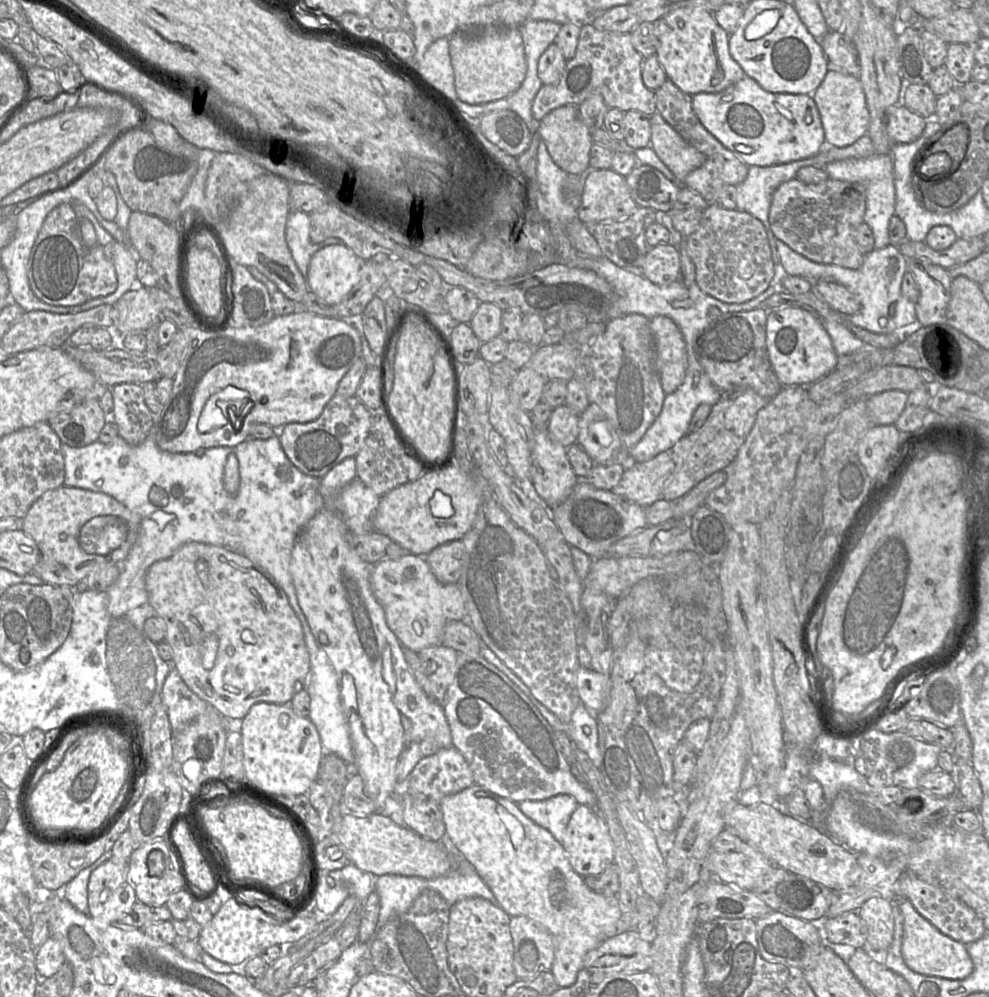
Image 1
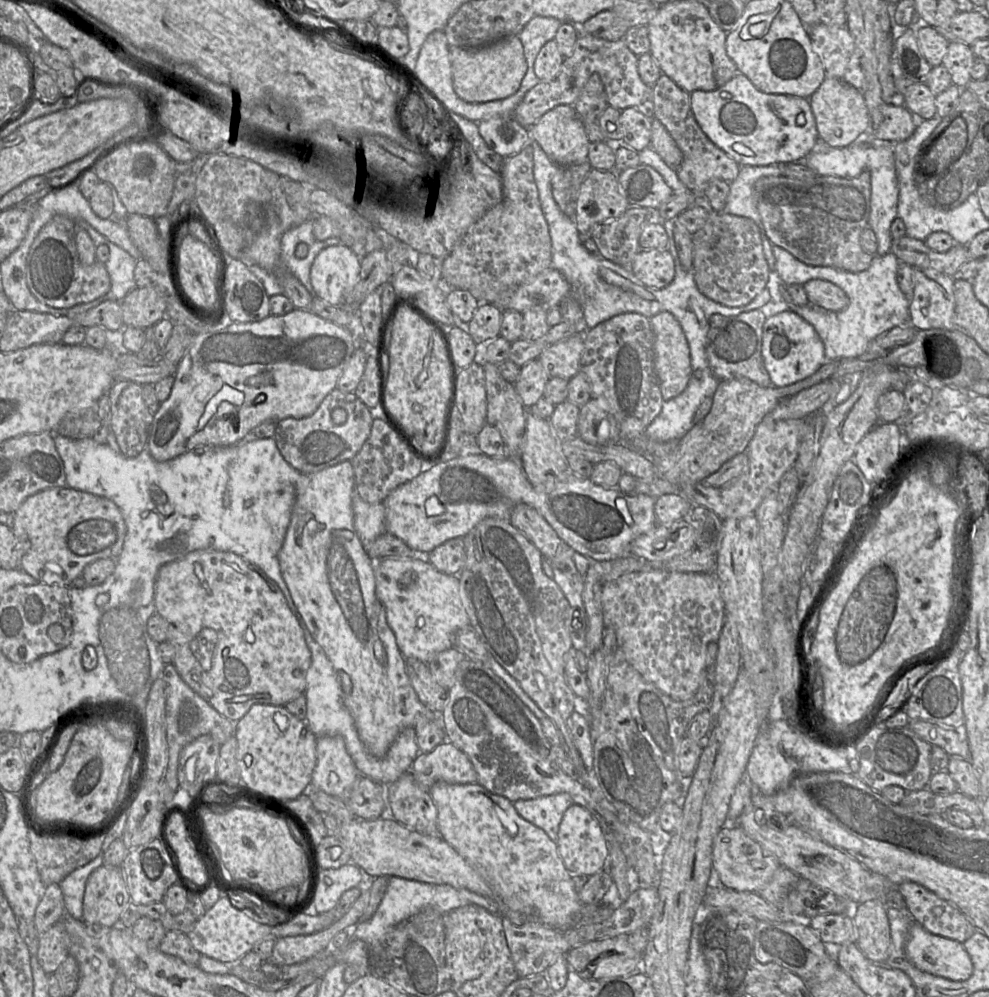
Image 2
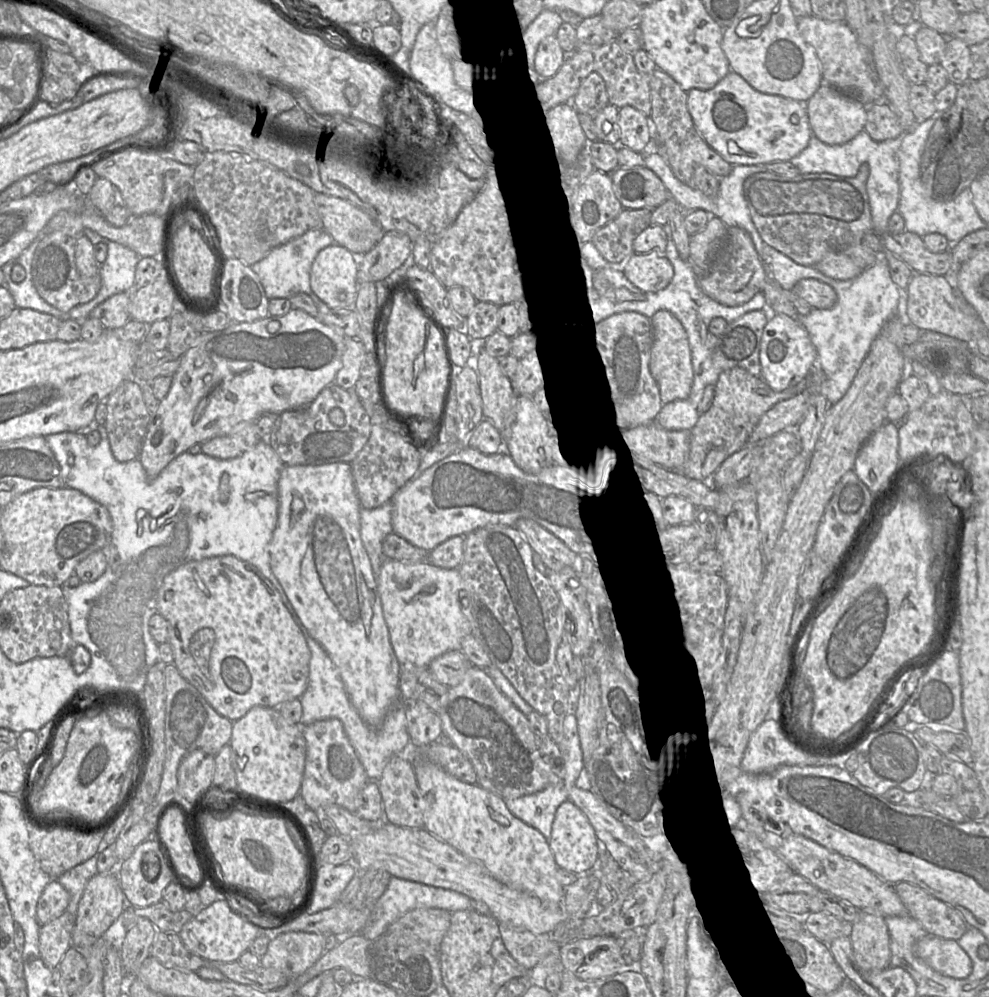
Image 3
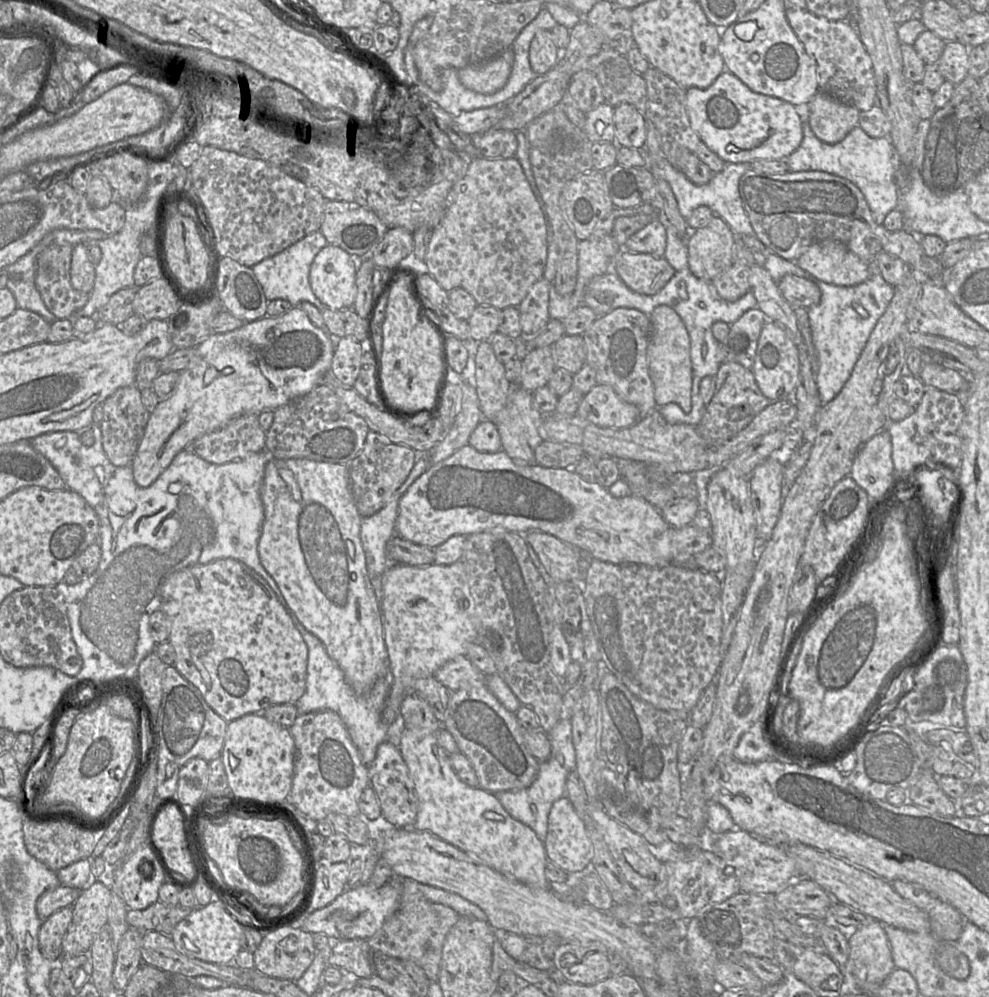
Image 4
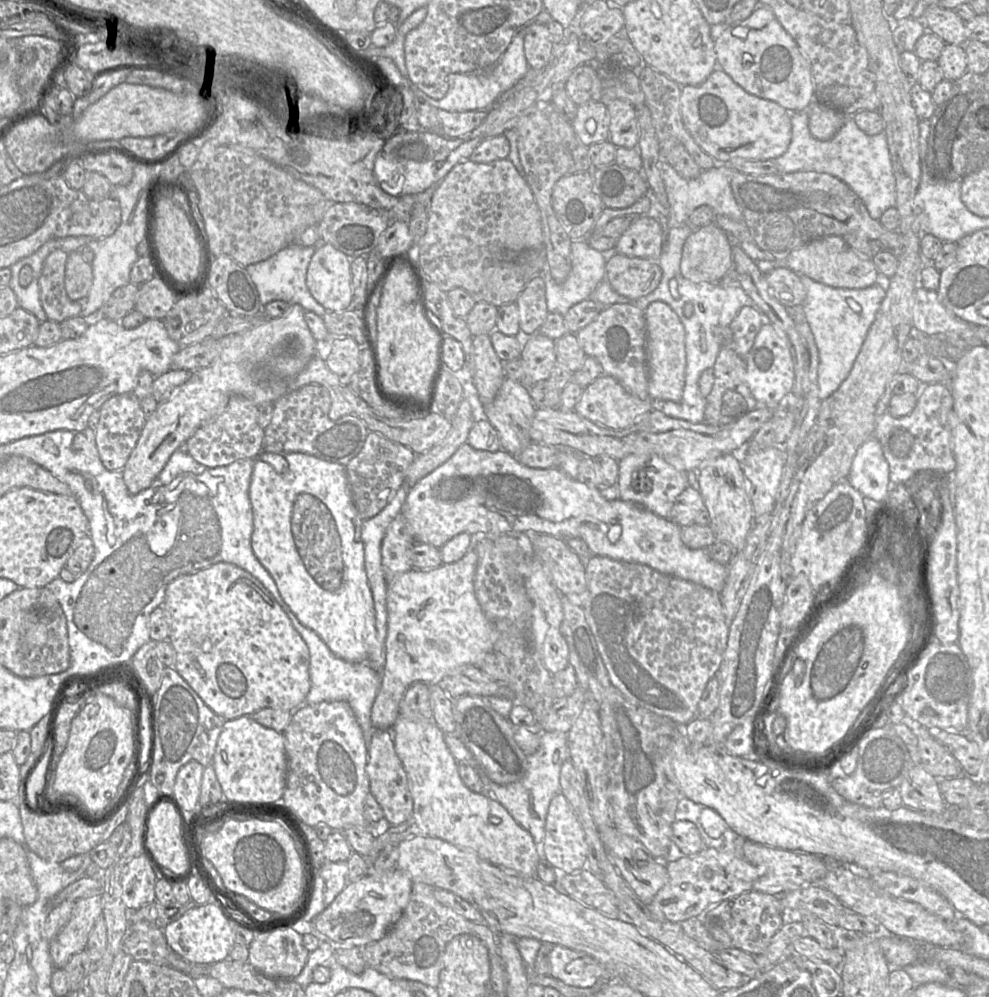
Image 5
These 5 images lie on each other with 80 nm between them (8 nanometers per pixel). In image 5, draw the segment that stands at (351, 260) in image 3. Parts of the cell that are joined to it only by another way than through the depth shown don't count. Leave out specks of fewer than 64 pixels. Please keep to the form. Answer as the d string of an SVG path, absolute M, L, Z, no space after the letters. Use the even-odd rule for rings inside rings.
M316 245L306 276L313 298L326 311L343 312L353 307L351 259L333 245Z

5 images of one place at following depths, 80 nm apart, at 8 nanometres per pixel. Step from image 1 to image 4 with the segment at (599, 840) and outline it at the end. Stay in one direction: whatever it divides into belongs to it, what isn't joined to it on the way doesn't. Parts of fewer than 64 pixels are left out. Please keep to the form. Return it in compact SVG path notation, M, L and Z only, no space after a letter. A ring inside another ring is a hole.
M564 796L554 802L548 816L548 830L544 841L547 858L568 874L584 874L591 868L593 845L583 820L570 800Z

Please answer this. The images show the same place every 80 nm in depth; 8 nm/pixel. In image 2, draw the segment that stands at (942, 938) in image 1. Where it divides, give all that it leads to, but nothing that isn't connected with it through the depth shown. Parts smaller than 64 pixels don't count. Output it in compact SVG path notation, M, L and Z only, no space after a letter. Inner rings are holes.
M913 923L906 943L906 955L919 970L951 981L968 980L973 964L963 944L931 934Z

